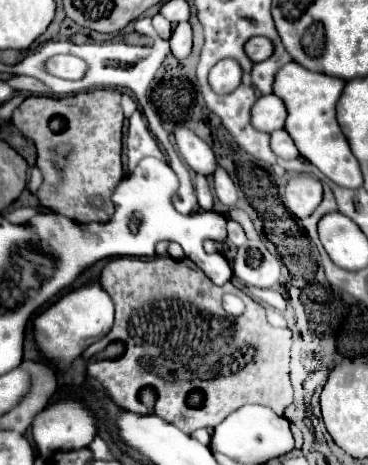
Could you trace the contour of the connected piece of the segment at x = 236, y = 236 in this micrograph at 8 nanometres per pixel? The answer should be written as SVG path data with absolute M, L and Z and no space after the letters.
M229 220L229 222L227 222L227 232L229 232L229 242L231 242L231 244L235 244L235 246L243 246L243 244L247 242L247 236L245 236L241 224Z

